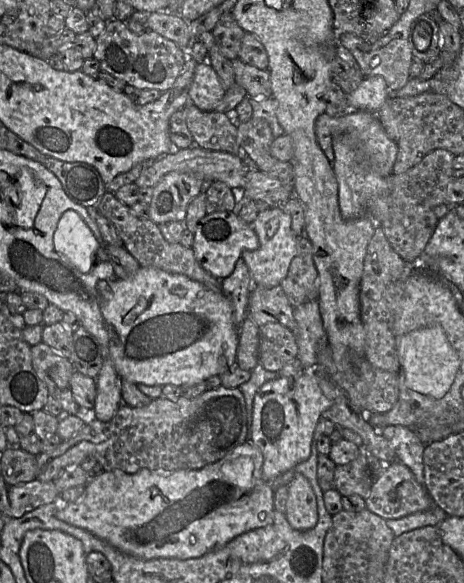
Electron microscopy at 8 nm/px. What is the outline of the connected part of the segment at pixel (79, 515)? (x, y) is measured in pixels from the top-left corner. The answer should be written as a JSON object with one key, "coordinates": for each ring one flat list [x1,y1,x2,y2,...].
{"coordinates":[[249,440,236,446,221,460,206,465,196,470,178,470,178,471,151,471,142,469,136,473,128,474,122,471,103,472,97,478,90,479,86,485,86,490,81,499,73,503,60,503,56,517,68,524,83,528,99,539,107,542,116,549,145,560,159,558,175,558,180,560,199,558,206,553,221,548,235,537,251,530,263,528,273,521,274,513,274,490,269,481,265,480,262,473,263,455,258,447]]}

